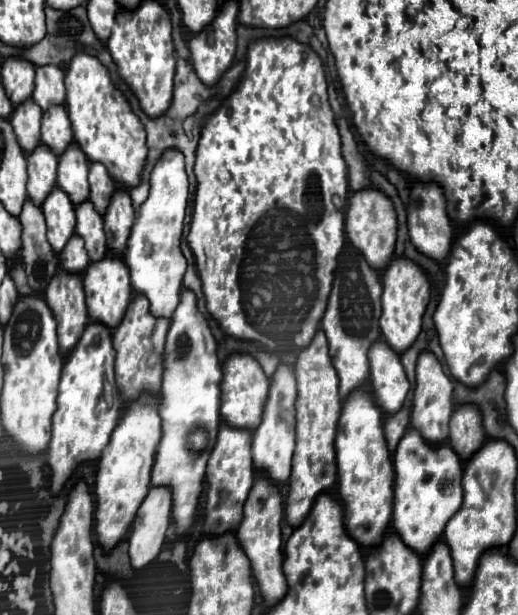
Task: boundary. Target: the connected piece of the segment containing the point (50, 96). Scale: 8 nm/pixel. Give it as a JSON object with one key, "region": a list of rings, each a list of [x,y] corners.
{"region":[[[57,65],[35,67],[33,101],[39,103],[39,107],[43,111],[47,111],[47,107],[53,103],[65,103],[63,77],[65,77],[65,71]]]}

